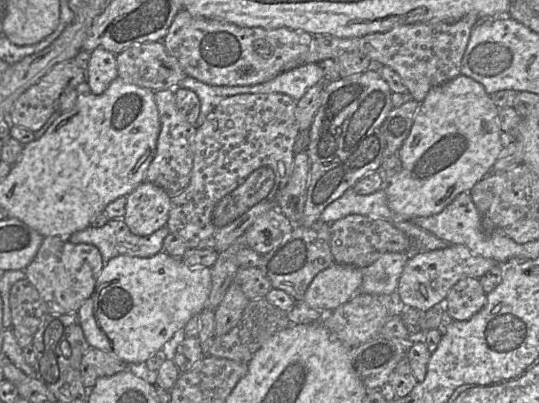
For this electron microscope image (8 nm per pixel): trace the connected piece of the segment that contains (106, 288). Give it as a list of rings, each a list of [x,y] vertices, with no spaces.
[[[163,251],[153,257],[120,255],[104,265],[92,295],[77,312],[90,348],[112,353],[127,365],[137,365],[162,350],[175,332],[184,328],[194,315],[199,315],[207,307],[210,292],[211,268],[190,267],[183,259]]]

